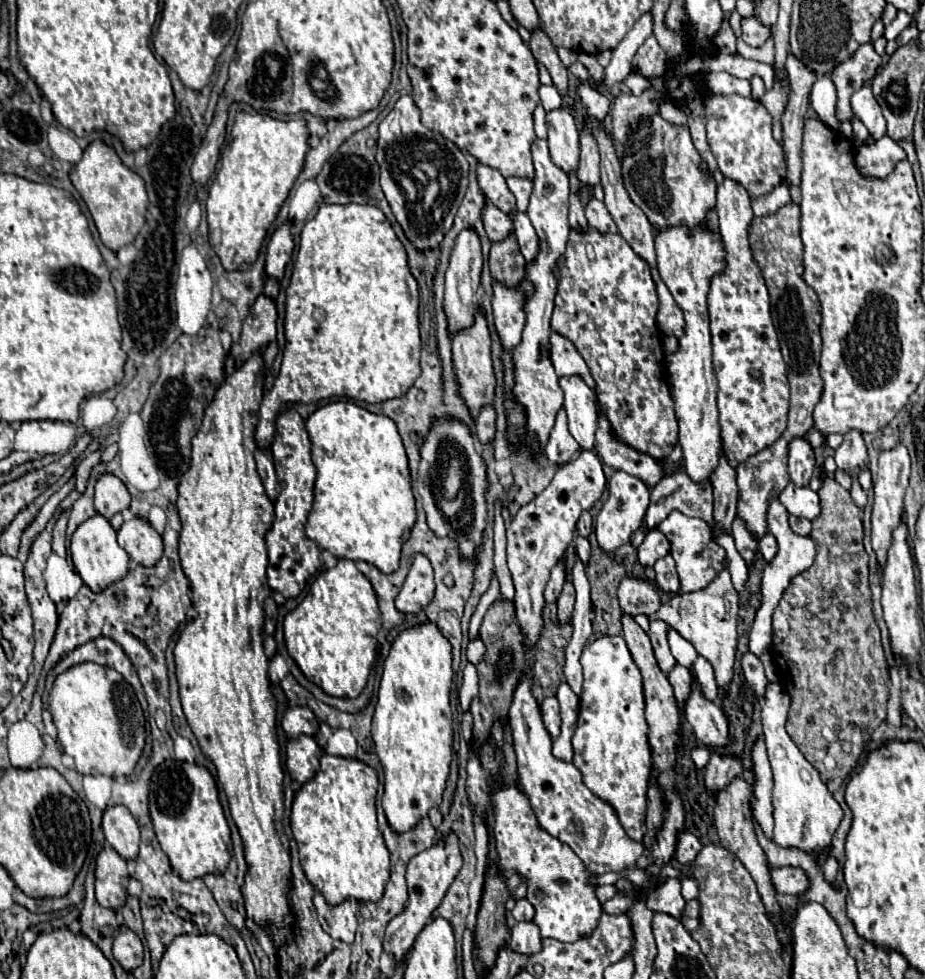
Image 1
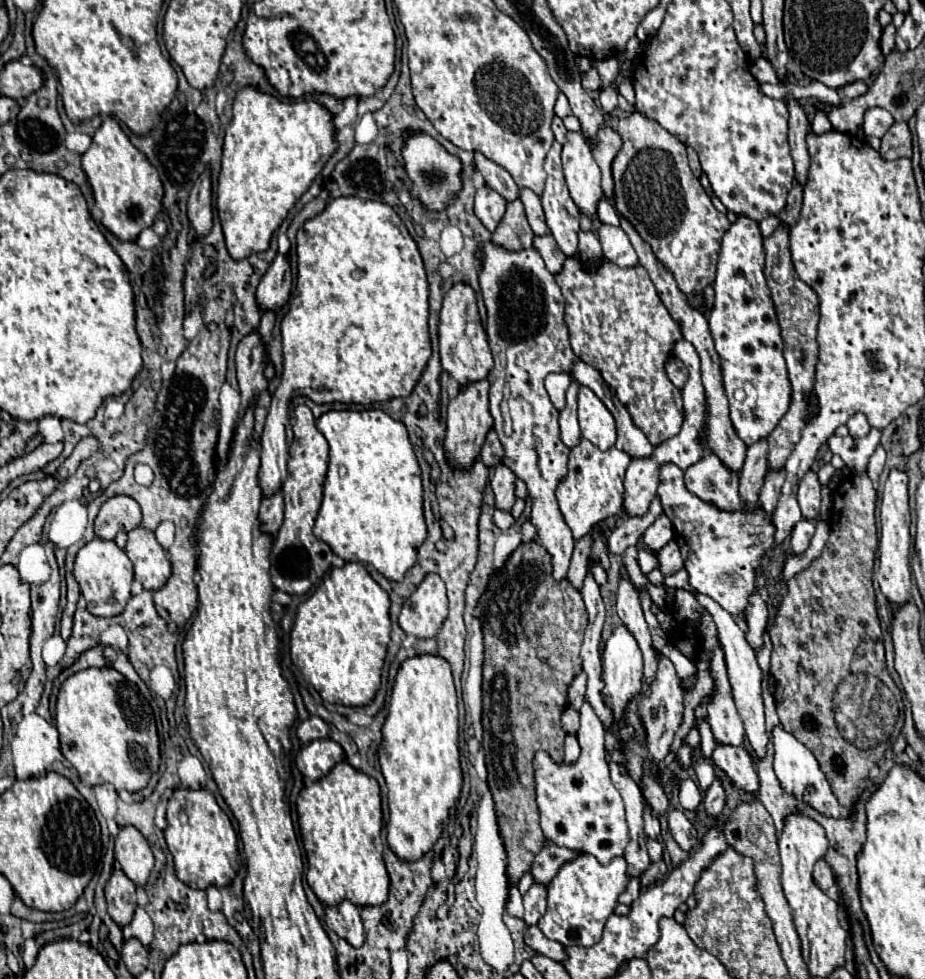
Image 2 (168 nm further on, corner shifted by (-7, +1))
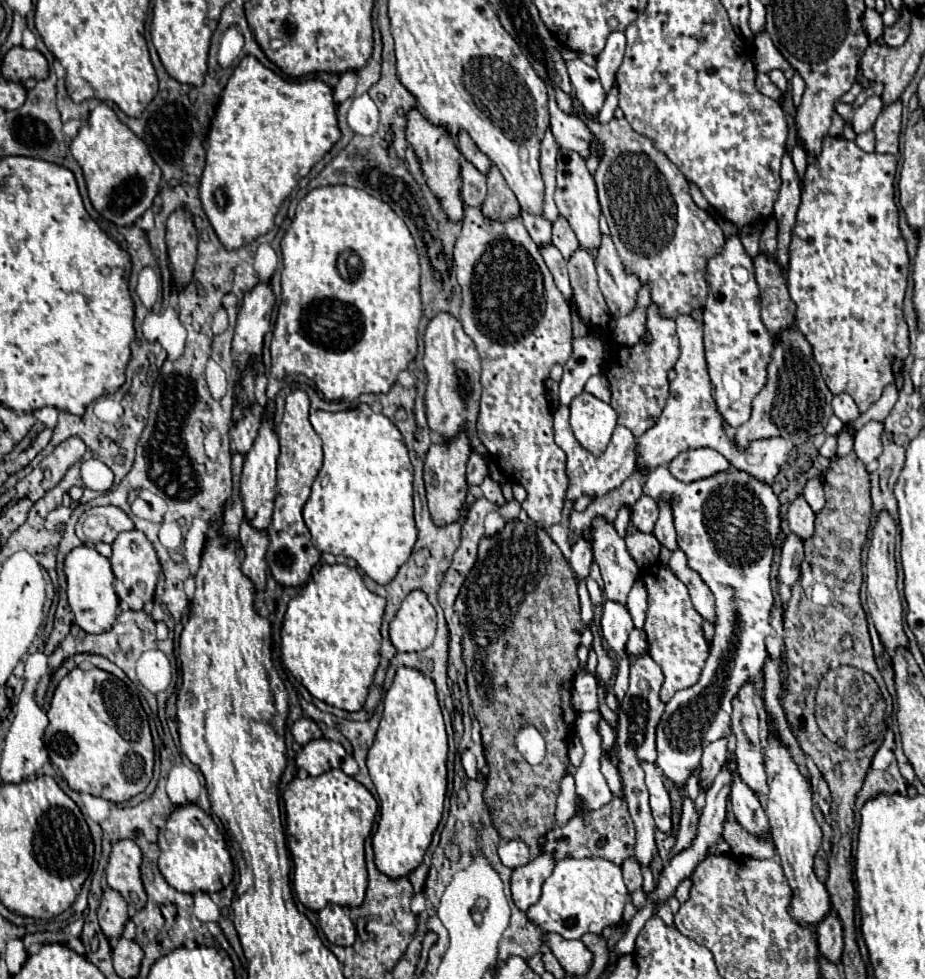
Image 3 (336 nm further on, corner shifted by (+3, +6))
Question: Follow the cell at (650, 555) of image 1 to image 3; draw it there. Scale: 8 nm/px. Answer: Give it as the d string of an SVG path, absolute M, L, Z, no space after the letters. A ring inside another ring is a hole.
M640 496L638 502L632 506L634 528L644 534L652 534L656 520L658 520L658 504L648 496Z

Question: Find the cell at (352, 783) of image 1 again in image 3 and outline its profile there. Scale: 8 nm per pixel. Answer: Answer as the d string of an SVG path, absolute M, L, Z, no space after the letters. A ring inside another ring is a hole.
M340 768L316 778L294 778L284 794L286 840L294 862L294 890L310 910L322 910L328 902L360 906L368 888L364 842L370 836L378 804L366 786Z

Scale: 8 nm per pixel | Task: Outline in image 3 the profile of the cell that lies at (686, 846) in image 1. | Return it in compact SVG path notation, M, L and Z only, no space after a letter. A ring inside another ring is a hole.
M644 764L644 772L646 772L646 786L650 790L650 808L652 808L652 816L654 822L658 826L658 830L670 834L672 832L672 808L670 808L670 798L668 798L668 790L664 788L662 776L658 772L658 768L654 764Z

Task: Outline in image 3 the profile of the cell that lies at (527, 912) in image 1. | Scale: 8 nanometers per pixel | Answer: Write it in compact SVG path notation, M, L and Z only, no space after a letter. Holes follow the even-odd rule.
M548 854L536 856L526 866L516 868L512 872L510 888L512 888L512 900L518 910L528 910L532 904L538 902L544 880L552 874L552 858Z

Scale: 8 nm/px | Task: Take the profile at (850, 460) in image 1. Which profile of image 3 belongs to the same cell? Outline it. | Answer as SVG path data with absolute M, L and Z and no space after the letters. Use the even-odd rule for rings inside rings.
M838 394L838 396L834 396L834 400L832 400L832 410L834 410L834 414L836 414L844 424L848 424L848 422L852 422L852 420L856 420L856 418L860 416L856 402L854 402L848 394Z

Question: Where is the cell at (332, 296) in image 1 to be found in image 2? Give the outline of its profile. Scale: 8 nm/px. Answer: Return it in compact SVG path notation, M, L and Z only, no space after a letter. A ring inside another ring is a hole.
M358 197L332 199L320 215L308 219L298 231L296 253L296 291L280 325L284 371L280 385L272 395L260 441L262 467L258 479L264 497L280 491L282 481L288 475L288 447L292 443L292 433L284 431L284 425L290 425L288 405L297 390L317 404L342 401L370 405L374 401L390 401L412 393L430 359L426 271L416 241L390 205L362 201Z

